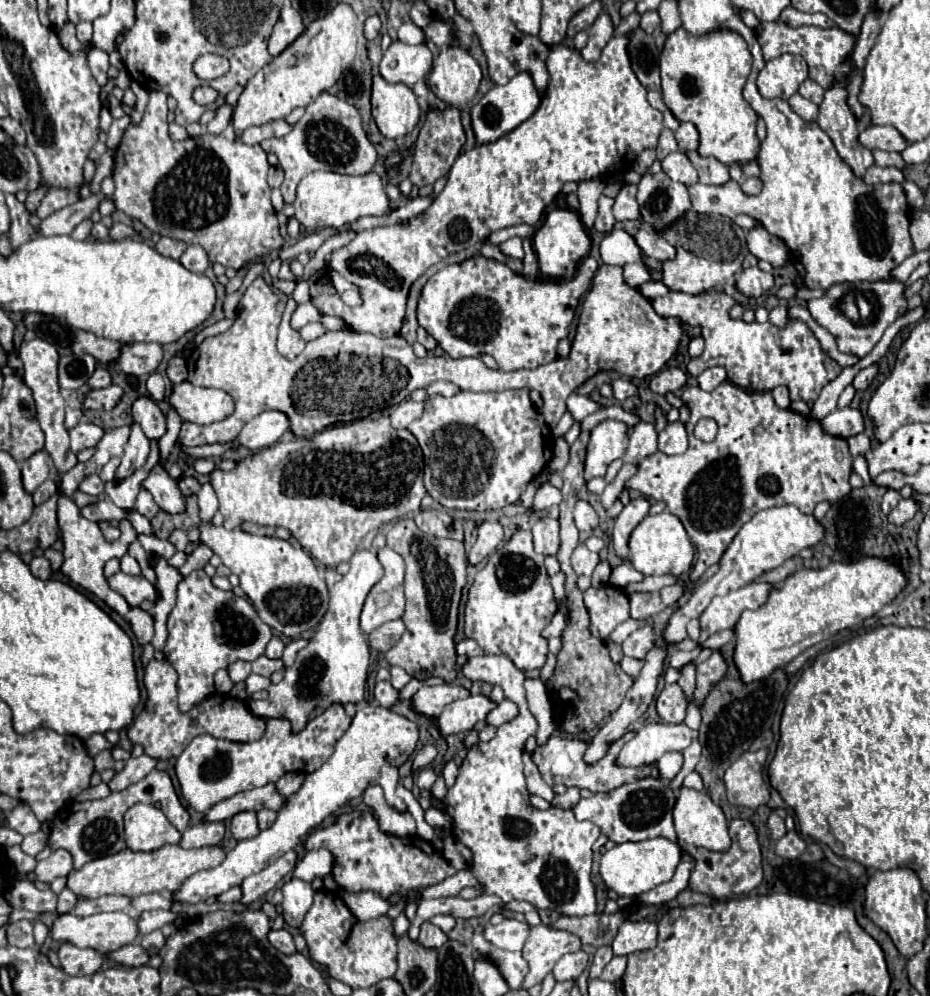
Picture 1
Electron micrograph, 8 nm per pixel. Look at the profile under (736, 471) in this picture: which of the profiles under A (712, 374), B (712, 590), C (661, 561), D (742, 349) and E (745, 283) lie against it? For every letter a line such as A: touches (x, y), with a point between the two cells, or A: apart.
A: touches (711, 389)
B: touches (756, 513)
C: touches (688, 537)
D: touches (747, 389)
E: apart

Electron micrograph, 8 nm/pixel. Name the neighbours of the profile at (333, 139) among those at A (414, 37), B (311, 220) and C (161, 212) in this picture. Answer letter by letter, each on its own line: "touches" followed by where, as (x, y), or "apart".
A: apart
B: touches (330, 171)
C: touches (262, 148)

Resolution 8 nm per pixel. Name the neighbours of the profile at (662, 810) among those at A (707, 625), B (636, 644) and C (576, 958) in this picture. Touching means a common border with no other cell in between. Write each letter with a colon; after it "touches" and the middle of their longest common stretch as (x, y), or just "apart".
A: apart
B: apart
C: apart

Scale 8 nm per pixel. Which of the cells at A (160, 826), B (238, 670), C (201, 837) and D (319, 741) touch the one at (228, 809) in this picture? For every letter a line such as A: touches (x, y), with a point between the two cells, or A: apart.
A: apart
B: apart
C: touches (213, 821)
D: touches (237, 793)

